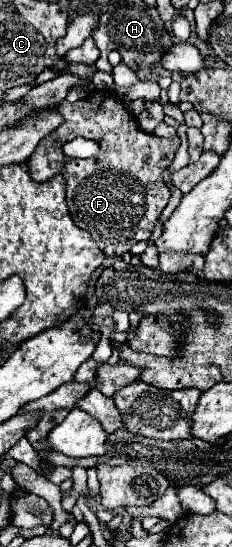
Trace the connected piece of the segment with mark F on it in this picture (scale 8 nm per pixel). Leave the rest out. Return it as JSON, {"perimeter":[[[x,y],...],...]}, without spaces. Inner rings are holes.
{"perimeter":[[[91,93],[77,103],[61,101],[57,109],[65,121],[43,139],[29,157],[29,175],[37,183],[63,175],[67,183],[67,205],[75,225],[89,231],[105,255],[121,257],[135,243],[151,237],[155,219],[159,219],[169,203],[171,193],[163,183],[161,171],[173,163],[179,137],[163,139],[143,133],[135,117],[127,113],[125,103],[111,93]],[[77,135],[97,141],[99,153],[91,159],[71,159],[63,155],[61,145]]]}

